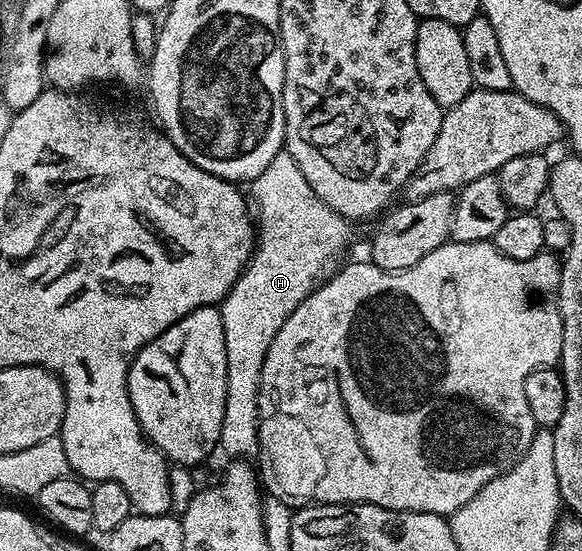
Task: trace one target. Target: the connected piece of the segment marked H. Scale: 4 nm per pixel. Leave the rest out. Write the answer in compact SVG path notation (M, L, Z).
M282 150L271 158L267 170L251 181L253 188L252 203L258 204L255 212L261 215L259 235L255 240L253 255L241 272L241 277L228 292L219 307L223 318L223 338L227 346L227 406L223 406L223 426L221 427L220 451L230 452L233 458L253 458L258 455L260 434L257 424L261 421L259 410L259 394L261 375L263 374L263 358L267 358L267 350L271 350L271 342L275 342L275 334L279 334L279 326L291 318L295 306L299 306L313 293L314 288L322 283L326 275L325 267L340 254L349 240L349 228L345 217L337 215L336 210L327 206L311 190L307 178L303 178L303 170L291 158L291 154Z

